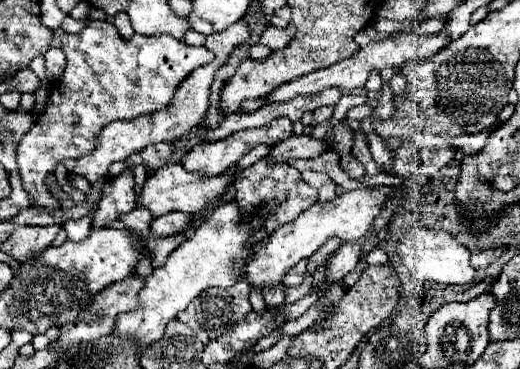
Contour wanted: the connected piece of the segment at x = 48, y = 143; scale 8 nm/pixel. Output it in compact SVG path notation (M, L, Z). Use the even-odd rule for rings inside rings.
M91 21L81 33L61 35L61 51L67 57L67 67L57 81L57 89L51 91L47 107L43 115L37 119L37 123L23 135L21 143L17 145L17 165L19 173L23 177L23 187L31 197L31 205L39 209L55 209L55 205L61 205L59 197L55 197L47 187L47 177L55 173L55 167L63 163L65 159L79 159L83 155L89 155L93 151L93 141L99 129L111 121L117 119L135 119L137 115L159 111L171 103L171 97L177 89L177 85L197 67L205 65L207 61L213 61L213 53L205 47L191 47L175 37L167 35L133 35L129 41L123 39L117 31L117 27L109 21Z

